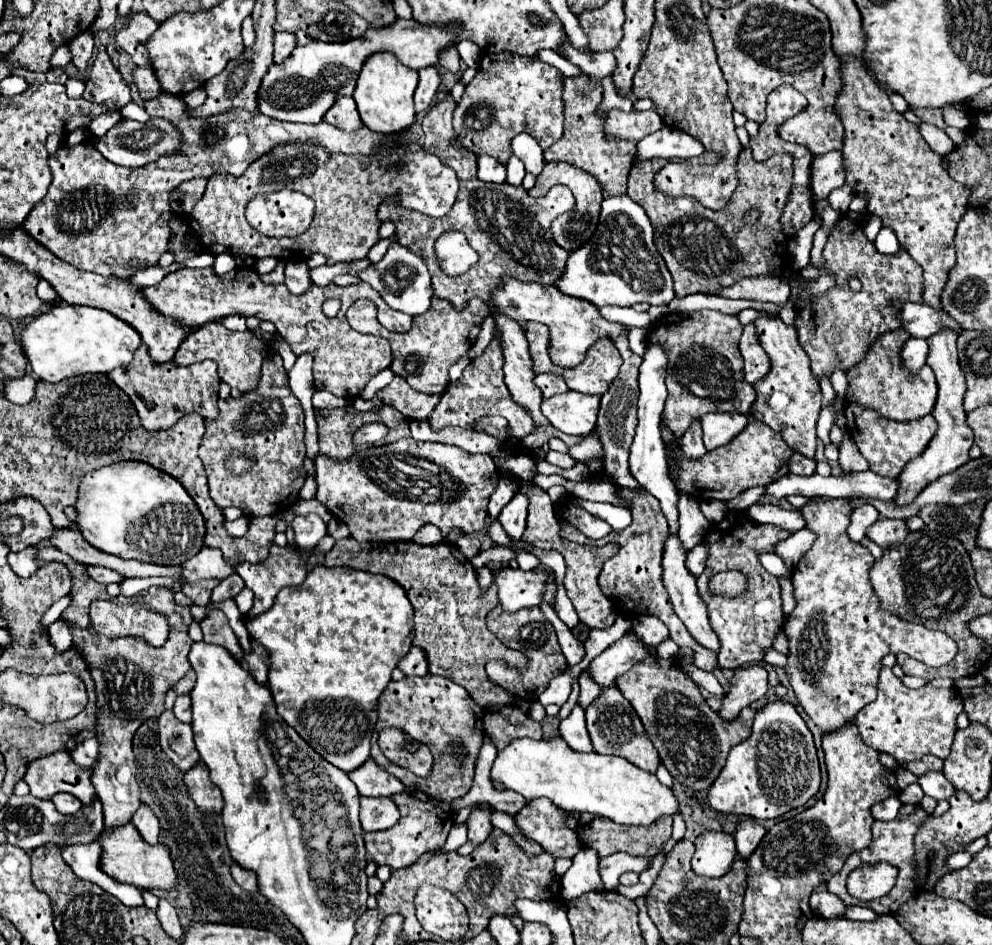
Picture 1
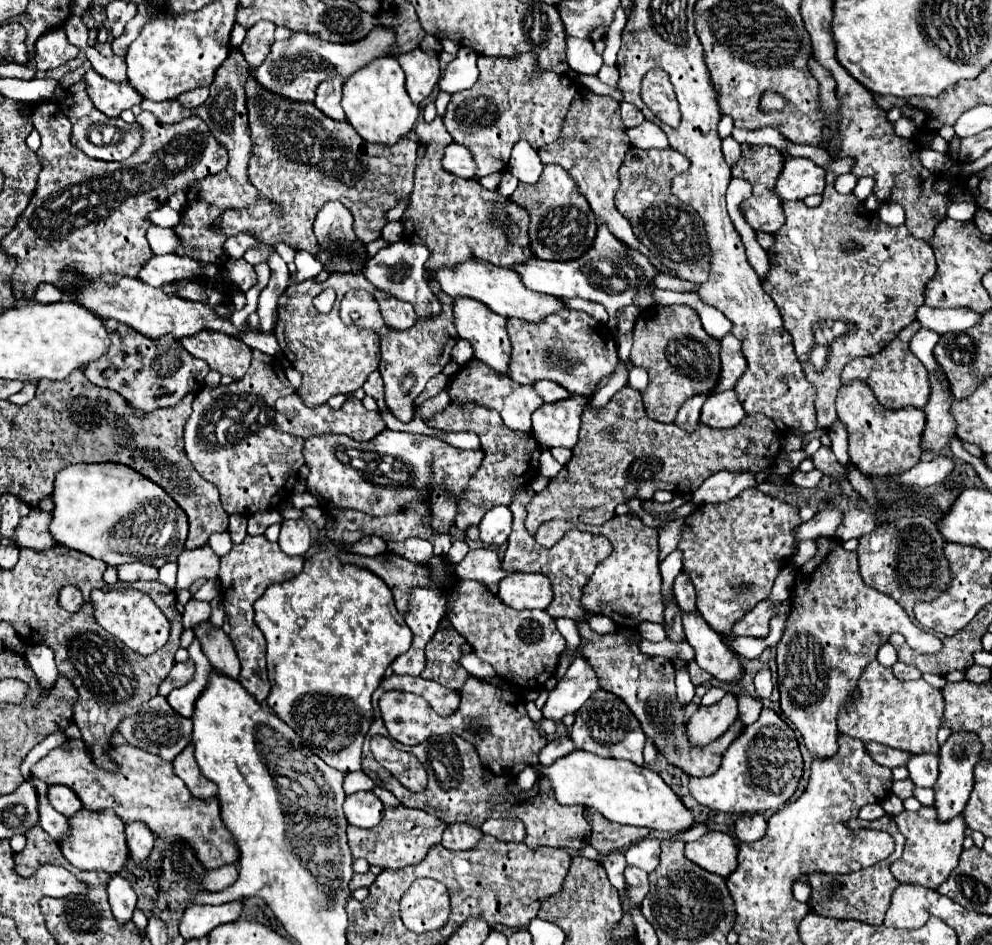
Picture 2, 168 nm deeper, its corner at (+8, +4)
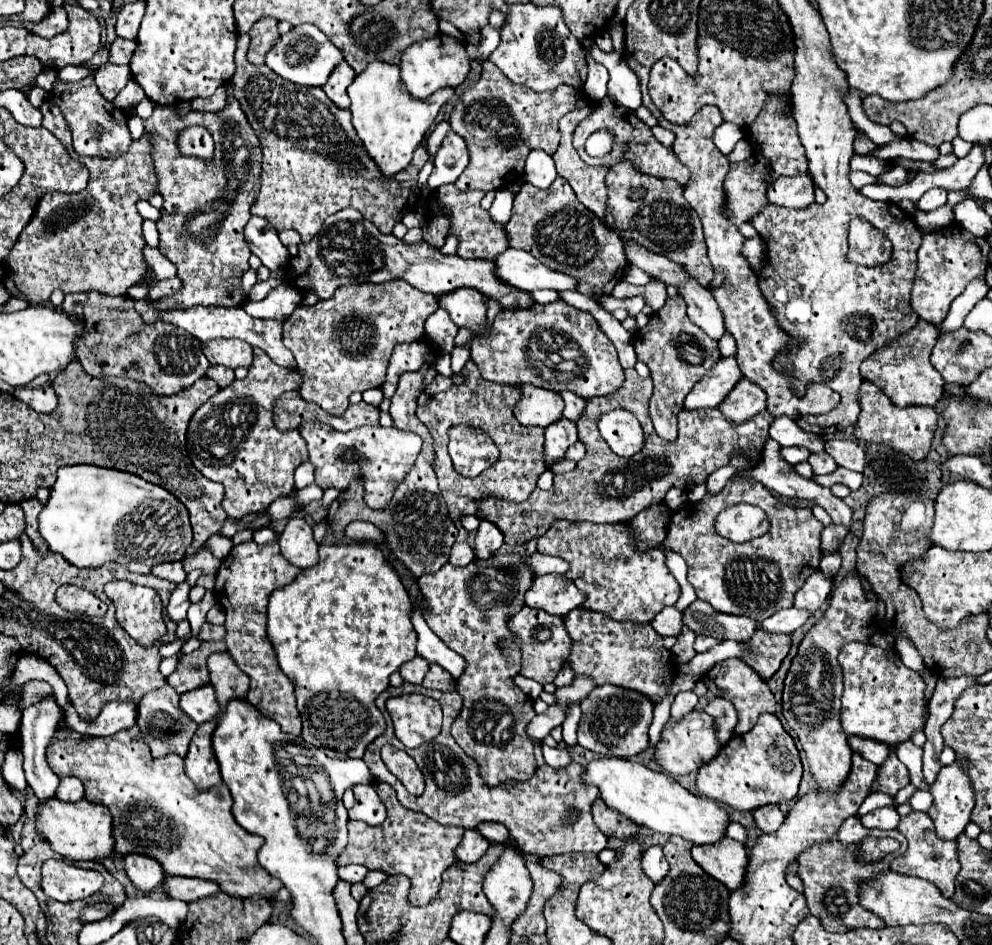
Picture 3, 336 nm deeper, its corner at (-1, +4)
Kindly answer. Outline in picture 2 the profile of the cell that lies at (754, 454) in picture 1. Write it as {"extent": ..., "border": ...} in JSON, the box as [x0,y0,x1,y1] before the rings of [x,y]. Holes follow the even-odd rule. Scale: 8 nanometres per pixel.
{"extent":[525,387,781,535],"border":[[[633,387],[619,389],[611,401],[603,409],[591,409],[587,403],[585,411],[581,413],[581,429],[579,429],[579,441],[577,447],[573,447],[573,457],[563,465],[563,469],[549,481],[545,491],[535,493],[533,499],[527,503],[527,517],[525,517],[525,529],[535,535],[541,523],[551,519],[565,519],[565,521],[583,521],[591,525],[601,525],[615,517],[615,507],[619,503],[627,503],[629,499],[651,499],[655,491],[667,489],[675,495],[687,495],[697,491],[697,487],[713,473],[727,469],[727,471],[749,471],[757,473],[767,467],[773,467],[775,455],[781,451],[781,441],[775,423],[761,413],[747,415],[737,427],[725,429],[725,431],[713,431],[711,427],[705,427],[703,423],[697,425],[695,431],[685,431],[671,425],[661,425],[647,417],[643,409],[642,395],[639,391],[633,391]],[[615,427],[617,439],[607,439],[607,429]]]}

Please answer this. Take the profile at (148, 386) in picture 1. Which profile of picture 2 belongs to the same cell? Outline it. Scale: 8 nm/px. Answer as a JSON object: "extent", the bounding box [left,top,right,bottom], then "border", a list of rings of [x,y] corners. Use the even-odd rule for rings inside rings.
{"extent":[83,319,209,411],"border":[[[101,319],[111,337],[109,351],[89,363],[83,369],[85,377],[99,385],[121,393],[135,409],[153,411],[159,407],[171,407],[179,403],[189,391],[201,391],[205,387],[205,375],[209,373],[209,365],[203,359],[189,355],[181,347],[179,339],[173,335],[163,335],[161,339],[147,339],[145,335],[125,327],[125,323],[117,323],[115,319]]]}

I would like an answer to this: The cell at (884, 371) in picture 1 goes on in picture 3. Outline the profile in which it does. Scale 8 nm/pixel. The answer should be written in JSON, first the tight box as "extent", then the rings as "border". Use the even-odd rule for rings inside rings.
{"extent":[860,321,944,407],"border":[[[918,321],[918,325],[902,339],[890,343],[890,347],[882,347],[882,351],[876,351],[870,355],[862,365],[860,373],[866,381],[876,383],[898,407],[908,405],[928,405],[936,407],[938,401],[944,395],[944,379],[930,363],[932,347],[938,339],[938,331],[928,321]]]}

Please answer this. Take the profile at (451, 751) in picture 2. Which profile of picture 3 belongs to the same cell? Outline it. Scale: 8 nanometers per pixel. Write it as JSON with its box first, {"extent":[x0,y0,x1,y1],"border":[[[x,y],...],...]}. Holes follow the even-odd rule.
{"extent":[362,683,608,857],"border":[[[402,683],[400,687],[388,687],[384,691],[384,699],[404,695],[404,693],[420,693],[426,697],[436,699],[442,705],[444,711],[444,725],[436,739],[422,743],[418,749],[408,749],[408,755],[418,763],[426,777],[426,791],[424,795],[416,797],[406,791],[406,787],[394,779],[394,775],[386,769],[386,765],[380,759],[382,745],[390,743],[398,749],[406,749],[394,735],[392,723],[388,723],[386,731],[366,749],[366,755],[362,757],[366,765],[370,767],[376,781],[386,781],[396,789],[398,801],[412,811],[420,811],[428,815],[430,819],[442,823],[442,825],[458,825],[464,829],[476,829],[484,821],[502,823],[508,827],[510,837],[518,843],[520,851],[536,855],[536,857],[554,857],[562,853],[582,851],[582,853],[600,853],[608,845],[608,837],[596,827],[592,821],[592,803],[596,801],[596,787],[582,787],[580,775],[582,765],[572,763],[566,769],[552,769],[552,767],[540,767],[536,773],[526,781],[506,781],[496,787],[488,787],[484,779],[480,777],[480,765],[466,755],[466,751],[454,741],[450,735],[450,725],[458,717],[462,709],[462,697],[460,693],[444,693],[426,689],[422,685],[414,683]]]}

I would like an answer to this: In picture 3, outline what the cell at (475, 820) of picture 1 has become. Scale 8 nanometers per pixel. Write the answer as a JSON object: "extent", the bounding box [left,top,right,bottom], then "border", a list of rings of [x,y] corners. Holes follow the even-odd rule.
{"extent":[456,829,488,863],"border":[[[466,829],[460,845],[456,847],[456,857],[464,863],[474,863],[486,853],[488,845],[488,839],[482,837],[476,829]]]}

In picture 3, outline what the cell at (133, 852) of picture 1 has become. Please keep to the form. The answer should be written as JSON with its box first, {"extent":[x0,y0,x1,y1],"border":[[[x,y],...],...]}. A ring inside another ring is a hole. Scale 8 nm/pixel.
{"extent":[36,799,116,861],"border":[[[50,799],[50,803],[40,805],[36,829],[44,839],[52,843],[52,849],[72,861],[102,861],[116,853],[114,835],[112,835],[112,815],[104,805],[90,803],[80,799],[78,803],[62,803]]]}

